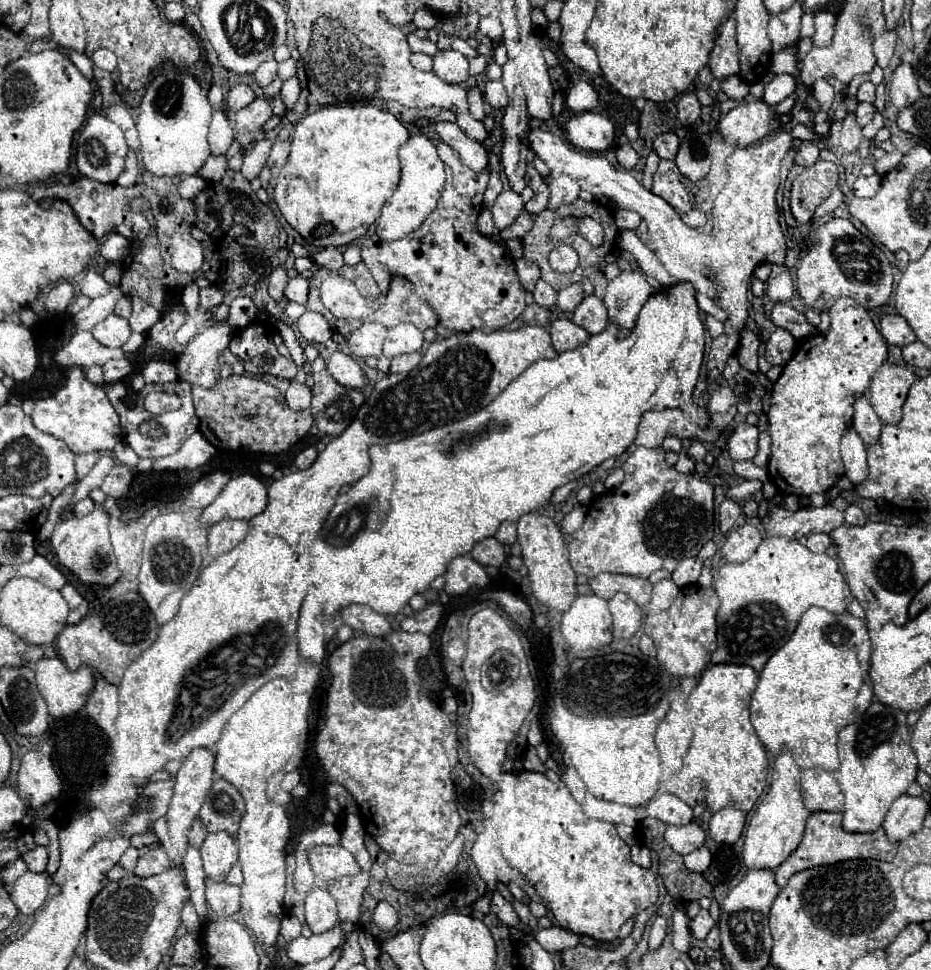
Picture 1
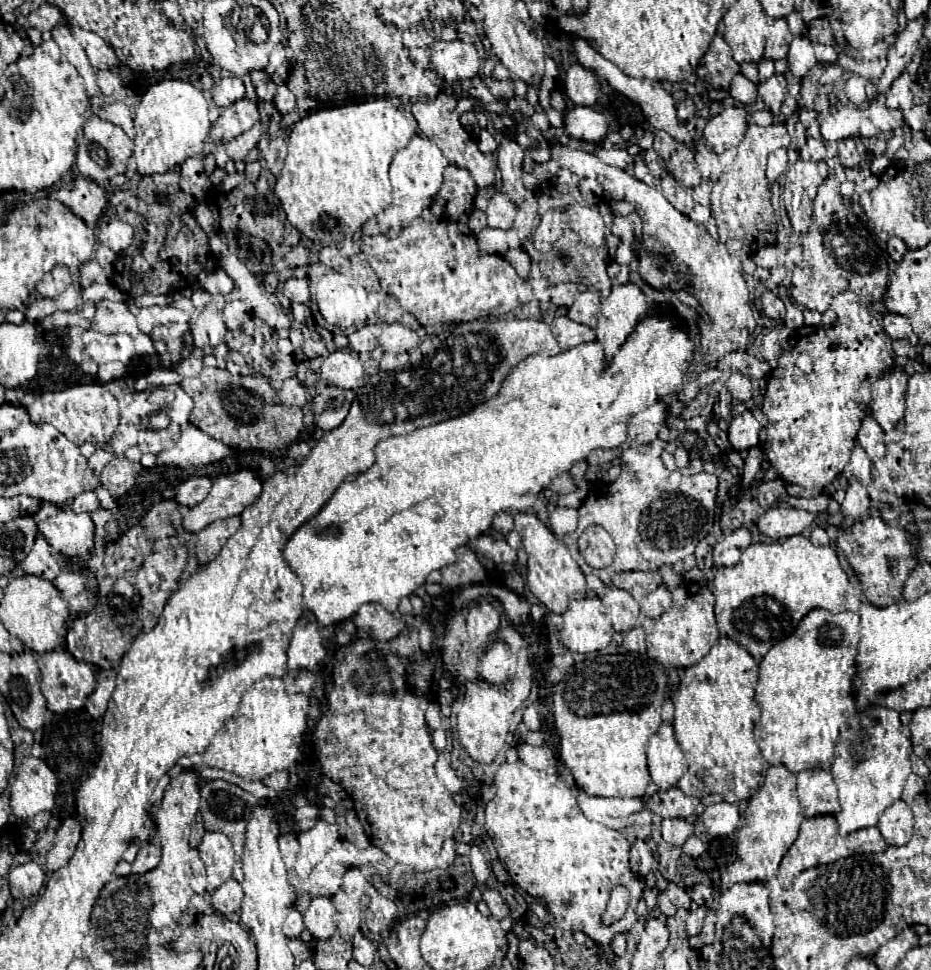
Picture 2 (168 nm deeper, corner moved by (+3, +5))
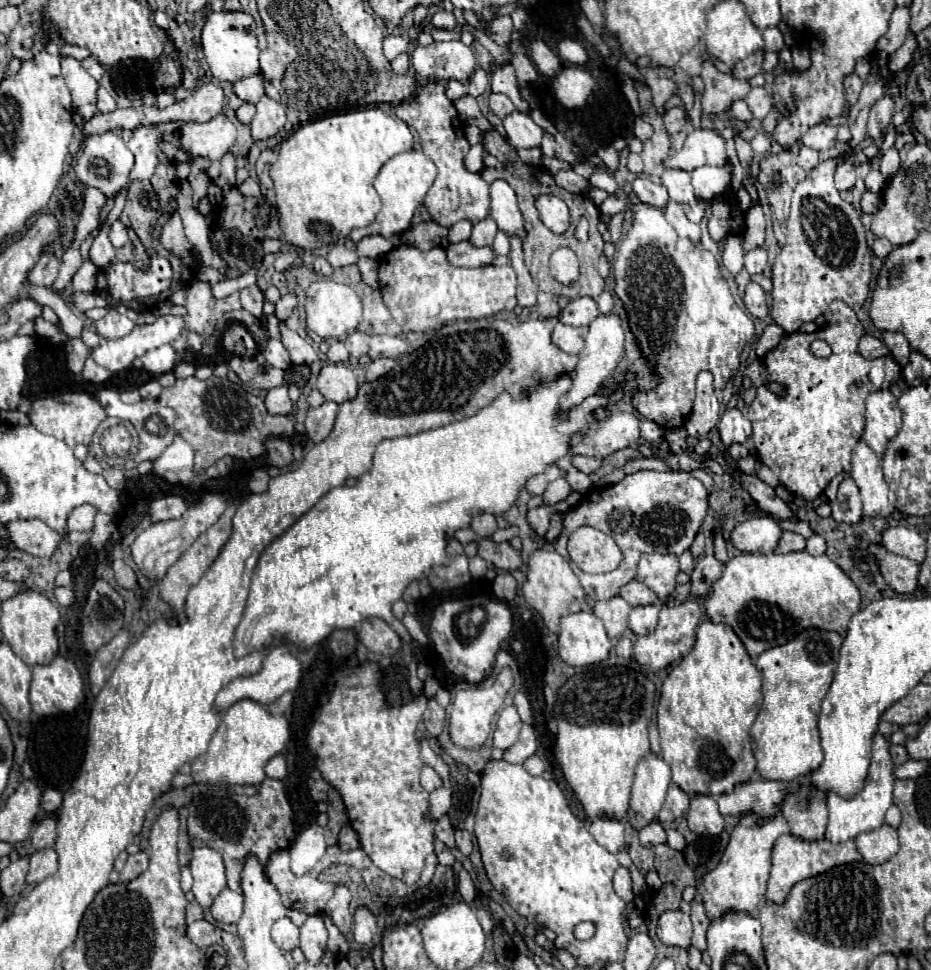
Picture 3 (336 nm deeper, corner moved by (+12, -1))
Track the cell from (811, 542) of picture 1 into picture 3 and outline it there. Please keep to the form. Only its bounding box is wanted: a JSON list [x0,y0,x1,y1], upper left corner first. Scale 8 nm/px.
[806,535,826,555]

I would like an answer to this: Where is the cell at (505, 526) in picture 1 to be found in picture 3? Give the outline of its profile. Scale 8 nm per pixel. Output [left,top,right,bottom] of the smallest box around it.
[470,513,498,539]

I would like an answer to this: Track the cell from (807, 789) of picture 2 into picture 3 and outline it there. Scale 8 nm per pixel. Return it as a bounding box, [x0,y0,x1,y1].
[782,785,828,841]

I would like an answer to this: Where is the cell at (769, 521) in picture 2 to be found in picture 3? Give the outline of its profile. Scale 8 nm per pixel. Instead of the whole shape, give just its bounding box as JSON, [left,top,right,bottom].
[730,515,782,553]

